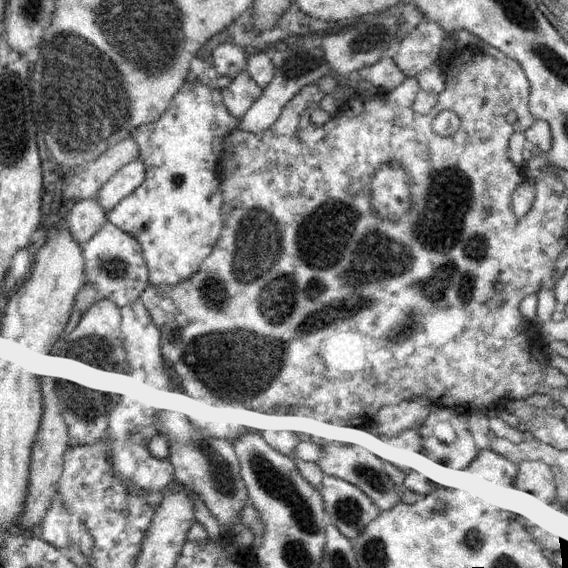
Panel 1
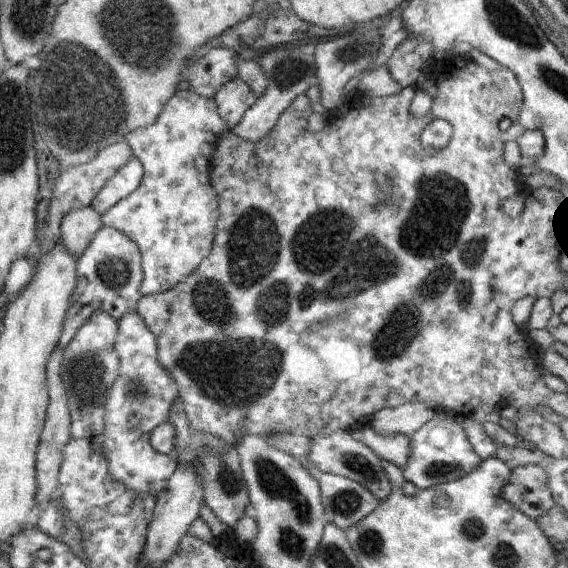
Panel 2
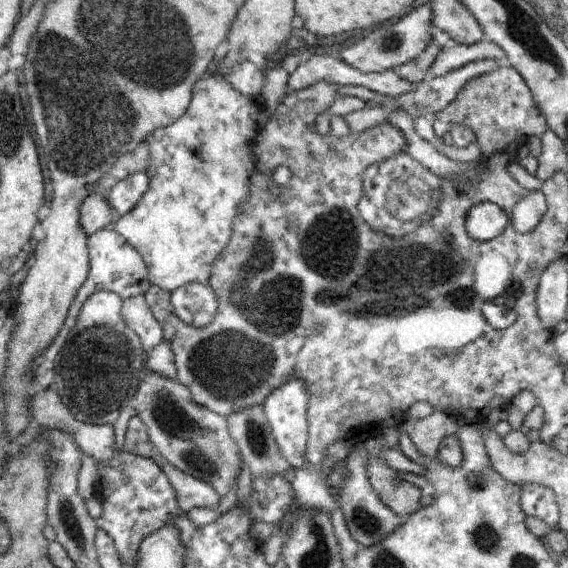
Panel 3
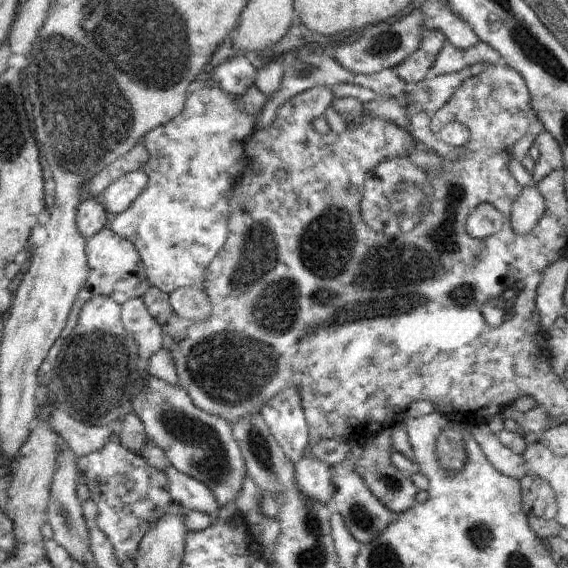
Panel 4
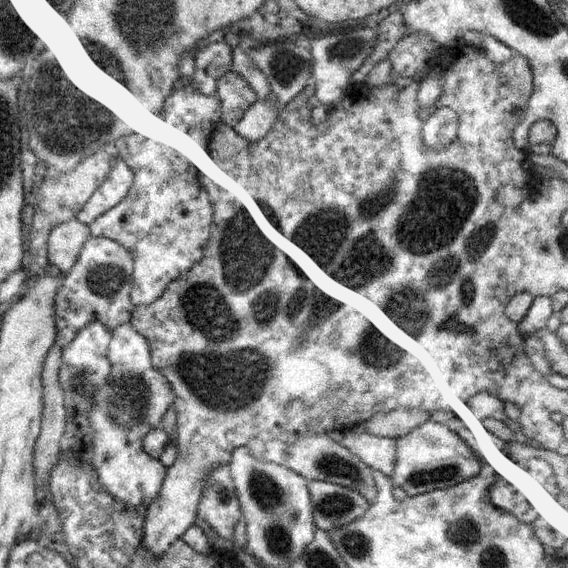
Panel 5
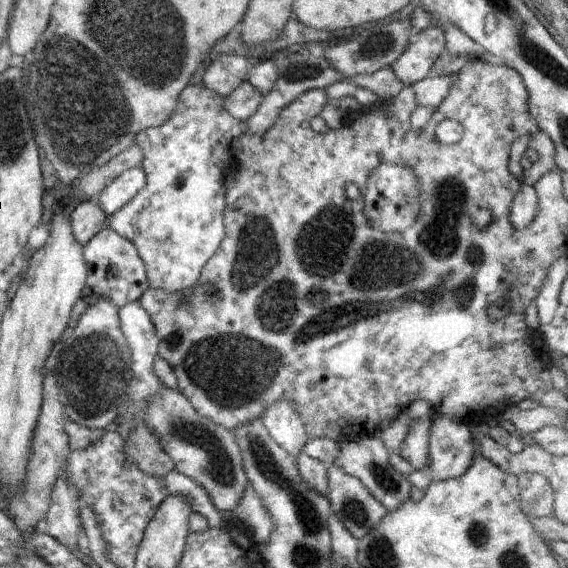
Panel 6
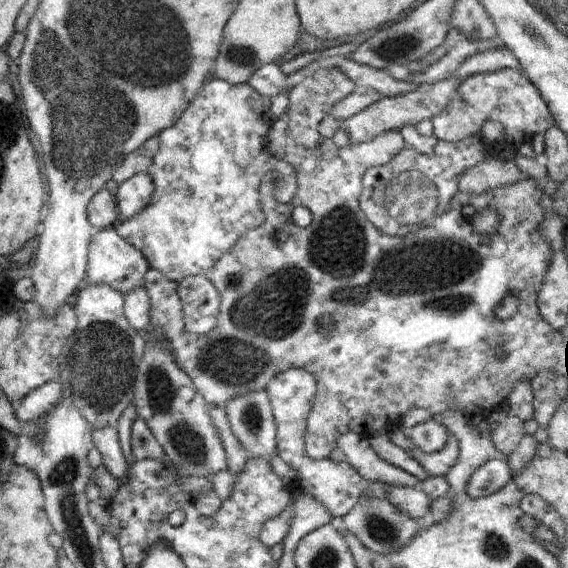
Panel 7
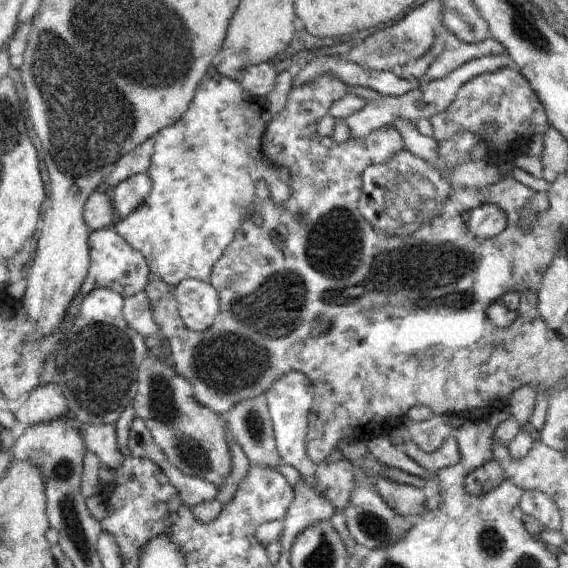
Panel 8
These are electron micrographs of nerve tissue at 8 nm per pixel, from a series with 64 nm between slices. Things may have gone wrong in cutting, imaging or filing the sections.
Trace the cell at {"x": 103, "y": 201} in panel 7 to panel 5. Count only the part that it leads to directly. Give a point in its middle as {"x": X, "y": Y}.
{"x": 66, "y": 240}

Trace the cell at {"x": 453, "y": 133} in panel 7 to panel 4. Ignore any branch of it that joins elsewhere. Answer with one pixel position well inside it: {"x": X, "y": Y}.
{"x": 279, "y": 289}

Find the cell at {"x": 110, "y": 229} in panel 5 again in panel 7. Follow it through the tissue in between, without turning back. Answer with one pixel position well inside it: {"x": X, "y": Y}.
{"x": 208, "y": 177}

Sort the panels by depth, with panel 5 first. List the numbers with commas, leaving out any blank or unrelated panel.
5, 2, 1, 6, 4, 3, 8, 7

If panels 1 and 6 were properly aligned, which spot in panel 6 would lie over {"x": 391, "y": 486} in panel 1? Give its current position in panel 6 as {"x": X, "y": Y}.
{"x": 393, "y": 481}

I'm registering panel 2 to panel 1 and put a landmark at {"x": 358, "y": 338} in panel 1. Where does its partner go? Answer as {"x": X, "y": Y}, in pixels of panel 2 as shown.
{"x": 355, "y": 345}

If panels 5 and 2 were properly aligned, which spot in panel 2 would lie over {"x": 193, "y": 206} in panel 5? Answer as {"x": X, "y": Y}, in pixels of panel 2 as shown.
{"x": 198, "y": 201}

